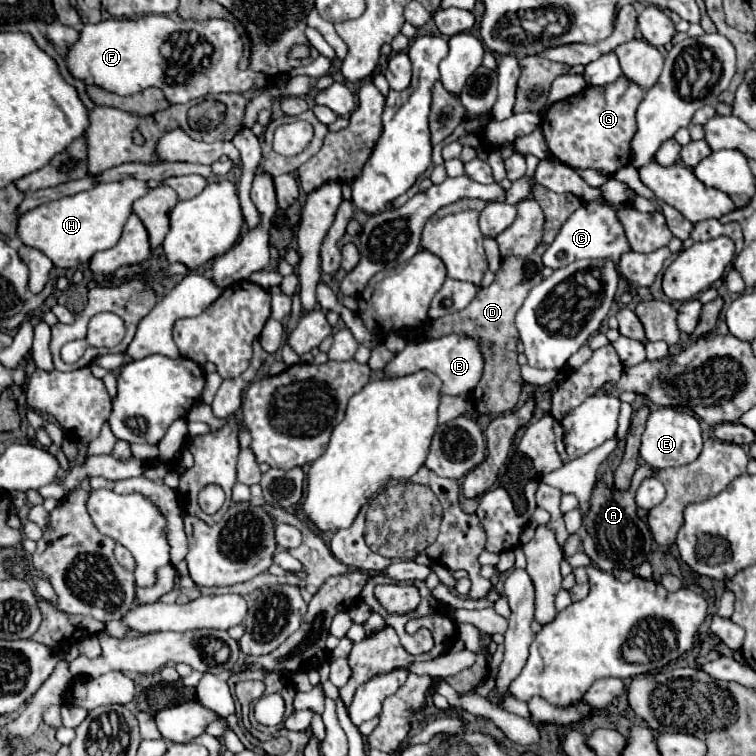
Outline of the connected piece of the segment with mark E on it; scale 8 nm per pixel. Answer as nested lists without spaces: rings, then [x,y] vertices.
[[[657,407],[647,421],[647,429],[641,439],[641,457],[651,467],[675,467],[695,461],[703,447],[701,427],[695,415],[683,413],[675,407]]]

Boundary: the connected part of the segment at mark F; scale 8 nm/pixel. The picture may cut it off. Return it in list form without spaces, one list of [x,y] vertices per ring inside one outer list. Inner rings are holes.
[[[147,15],[139,19],[107,19],[95,25],[85,25],[79,33],[77,43],[73,43],[65,55],[67,69],[75,79],[91,79],[95,85],[103,87],[105,91],[117,93],[117,95],[131,95],[139,93],[147,87],[159,87],[165,93],[165,99],[171,105],[177,103],[187,103],[191,99],[199,99],[205,95],[215,95],[215,93],[227,93],[227,91],[245,91],[253,85],[257,87],[269,87],[273,83],[271,77],[267,75],[257,75],[253,71],[239,71],[237,63],[243,55],[243,41],[237,35],[235,27],[229,21],[173,21],[167,15]],[[199,37],[207,39],[213,47],[213,55],[209,59],[209,65],[193,65],[191,57],[187,55],[189,39],[197,41]]]

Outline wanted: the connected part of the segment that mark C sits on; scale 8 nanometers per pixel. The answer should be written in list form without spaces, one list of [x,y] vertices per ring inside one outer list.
[[[601,201],[583,203],[561,227],[555,241],[543,253],[543,265],[551,269],[565,267],[575,259],[593,259],[593,257],[609,257],[617,263],[621,251],[627,249],[625,231],[621,231],[621,223],[617,223],[615,211],[611,205],[601,205]]]

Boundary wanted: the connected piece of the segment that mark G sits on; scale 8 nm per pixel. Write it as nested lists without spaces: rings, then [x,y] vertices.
[[[619,77],[615,83],[609,87],[587,87],[581,93],[559,101],[549,107],[541,129],[545,135],[545,141],[549,145],[549,151],[565,165],[569,167],[593,167],[605,173],[615,173],[623,165],[629,165],[629,139],[633,137],[635,131],[635,109],[643,99],[643,89],[637,87],[635,83],[629,83],[629,79]]]

